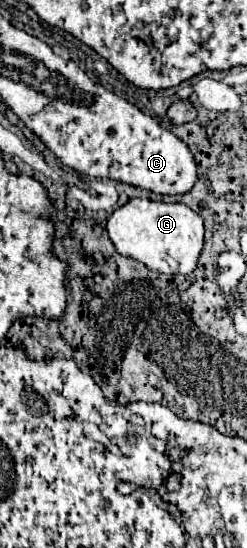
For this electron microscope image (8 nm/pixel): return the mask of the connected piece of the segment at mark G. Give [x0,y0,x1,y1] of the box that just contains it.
[107,199,203,275]

